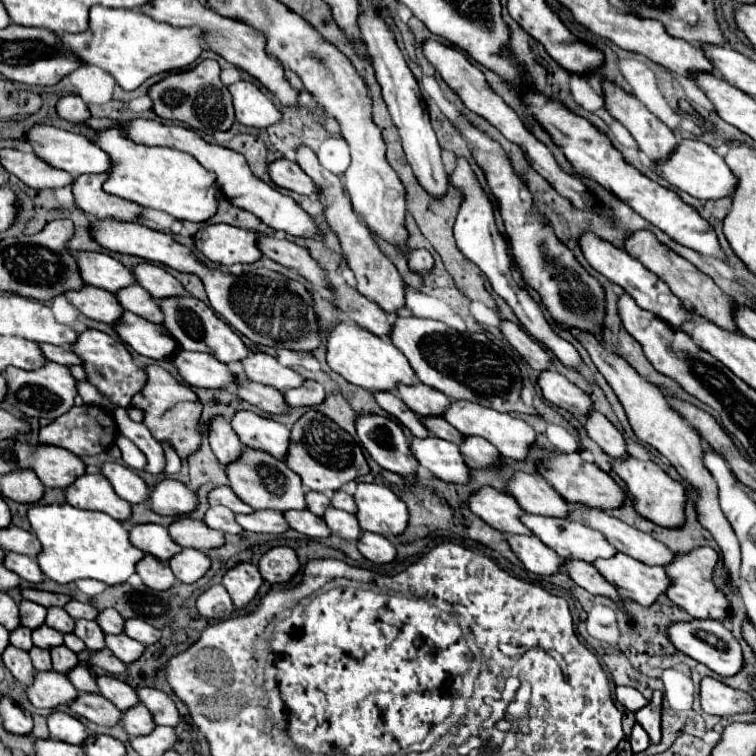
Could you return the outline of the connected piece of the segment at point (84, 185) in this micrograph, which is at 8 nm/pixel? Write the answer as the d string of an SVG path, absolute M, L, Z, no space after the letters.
M83 174L73 182L73 194L77 206L97 220L115 218L121 222L135 222L141 216L141 206L123 198L107 194L101 186L107 174Z

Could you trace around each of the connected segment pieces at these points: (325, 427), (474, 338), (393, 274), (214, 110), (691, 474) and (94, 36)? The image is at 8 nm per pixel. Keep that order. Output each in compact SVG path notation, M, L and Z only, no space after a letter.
M307 410L291 430L291 444L287 454L287 466L297 472L307 490L317 490L331 494L343 484L369 474L369 464L361 452L361 446L351 434L341 430L333 420L319 414L317 410Z
M397 316L389 338L405 354L419 380L435 390L441 390L445 396L453 400L477 402L497 412L523 412L539 416L533 406L525 406L521 400L523 374L519 366L483 332L457 332L437 320Z
M299 146L297 148L297 164L301 166L301 170L311 176L315 180L315 184L321 188L321 198L327 202L327 208L325 208L325 218L329 222L329 226L337 232L339 240L341 240L341 248L343 248L343 254L345 254L345 260L349 264L349 268L353 270L355 274L355 280L357 280L357 290L369 298L369 300L375 300L385 312L389 314L397 314L403 306L405 306L405 284L403 284L403 278L399 276L397 268L391 264L389 258L385 258L375 240L371 238L371 232L367 226L363 226L359 220L357 220L357 214L353 212L351 208L351 202L349 198L345 196L343 192L343 186L341 186L341 180L329 172L327 168L323 168L315 156L315 152L307 146Z
M203 60L191 70L169 74L165 80L151 86L149 96L153 100L153 112L159 118L189 124L189 128L199 130L203 134L225 132L235 122L231 94L219 80L219 64L215 60Z
M571 330L571 334L587 348L593 364L597 366L597 370L603 374L603 378L609 382L609 386L613 388L613 392L617 394L619 402L625 408L627 420L635 432L635 436L653 446L655 450L659 450L669 462L671 466L677 468L677 472L681 474L681 478L685 482L689 482L691 486L697 488L699 492L699 502L697 502L697 512L699 512L699 522L713 534L715 542L719 544L721 552L723 552L723 564L725 568L731 572L731 582L735 588L739 588L741 578L739 578L739 566L741 566L741 550L739 550L739 540L731 528L731 524L727 522L725 514L719 508L719 498L717 498L717 484L713 480L713 476L709 474L709 470L703 464L703 442L701 436L697 434L695 428L691 428L679 414L677 410L671 408L671 404L667 402L667 398L661 394L661 390L653 384L649 384L645 378L641 378L623 358L619 358L617 354L611 354L605 350L603 344L599 344L589 332L583 334L583 330Z
M93 6L89 12L89 30L83 34L63 34L61 42L69 46L85 64L109 72L123 90L139 88L147 78L163 72L191 66L207 48L201 28L175 28L145 16L141 10L117 10Z

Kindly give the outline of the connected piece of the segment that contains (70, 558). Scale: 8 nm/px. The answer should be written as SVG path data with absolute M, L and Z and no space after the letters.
M33 504L27 512L33 532L43 546L37 562L43 574L59 584L69 584L81 578L105 582L107 586L123 584L135 572L135 564L145 556L139 548L131 546L129 532L121 522L103 512L89 512L73 508L71 504Z

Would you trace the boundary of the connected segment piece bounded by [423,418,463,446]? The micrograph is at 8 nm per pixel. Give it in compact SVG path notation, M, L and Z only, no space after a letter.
M423 418L423 424L437 438L453 442L457 446L459 446L459 442L463 442L463 436L459 434L459 430L455 430L445 418Z

